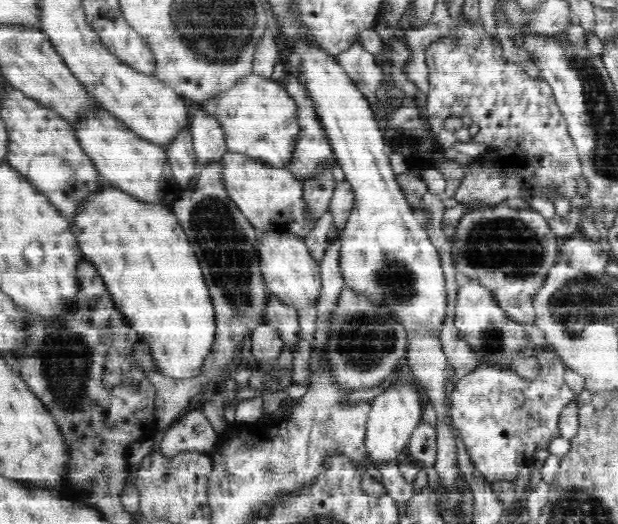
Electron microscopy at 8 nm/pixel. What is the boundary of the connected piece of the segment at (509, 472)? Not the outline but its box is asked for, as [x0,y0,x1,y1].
[449,348,577,483]

